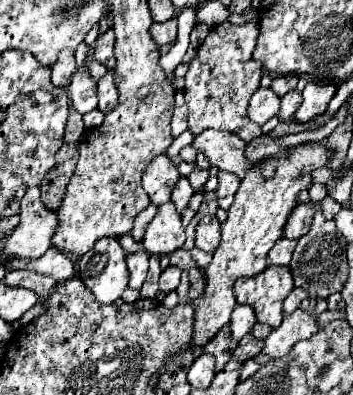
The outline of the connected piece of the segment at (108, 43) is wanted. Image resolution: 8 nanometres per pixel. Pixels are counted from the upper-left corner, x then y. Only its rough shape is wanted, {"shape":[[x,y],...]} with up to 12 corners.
{"shape":[[107,29],[95,43],[93,55],[115,69],[115,33]]}

